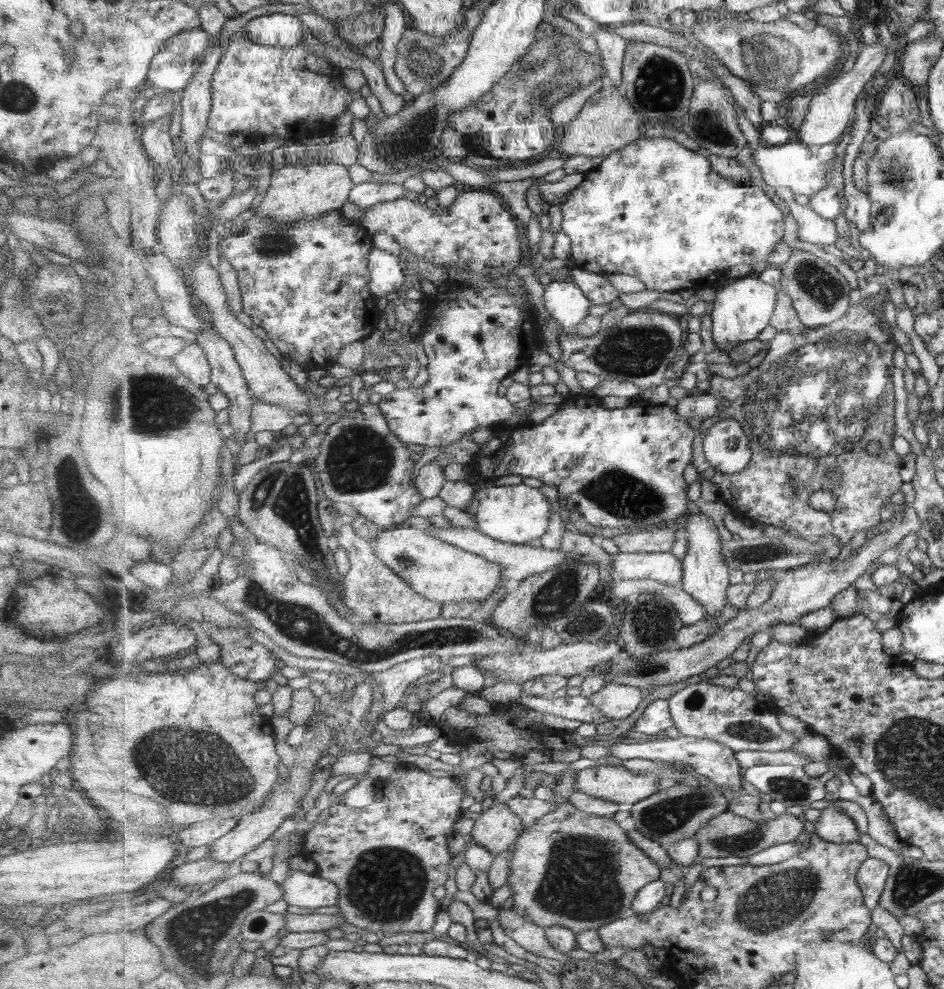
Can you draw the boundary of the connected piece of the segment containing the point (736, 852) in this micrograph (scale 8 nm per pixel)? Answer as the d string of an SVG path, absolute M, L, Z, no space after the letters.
M727 810L723 814L719 814L719 816L707 820L707 824L700 831L697 831L694 837L700 842L701 857L725 858L725 856L741 856L741 858L748 858L766 848L777 846L777 844L794 842L801 836L803 831L805 831L803 820L789 813L757 823Z

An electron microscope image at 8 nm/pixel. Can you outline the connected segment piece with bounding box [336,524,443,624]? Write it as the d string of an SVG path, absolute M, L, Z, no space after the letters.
M340 524L336 536L339 546L349 550L352 565L340 586L343 602L353 614L358 615L361 621L404 624L433 620L441 616L443 603L421 595L403 578L391 571L389 566L375 554L372 542L361 537L352 524Z

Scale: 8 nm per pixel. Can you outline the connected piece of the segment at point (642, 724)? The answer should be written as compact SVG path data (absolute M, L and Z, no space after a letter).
M657 699L647 705L642 716L635 722L634 731L642 734L661 735L671 726L675 727L669 699Z

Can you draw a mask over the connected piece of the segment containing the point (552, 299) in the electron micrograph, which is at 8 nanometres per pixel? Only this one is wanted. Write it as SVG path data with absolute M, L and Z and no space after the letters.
M571 279L553 281L544 287L543 306L562 329L573 334L583 318L591 315L593 302L581 287Z

